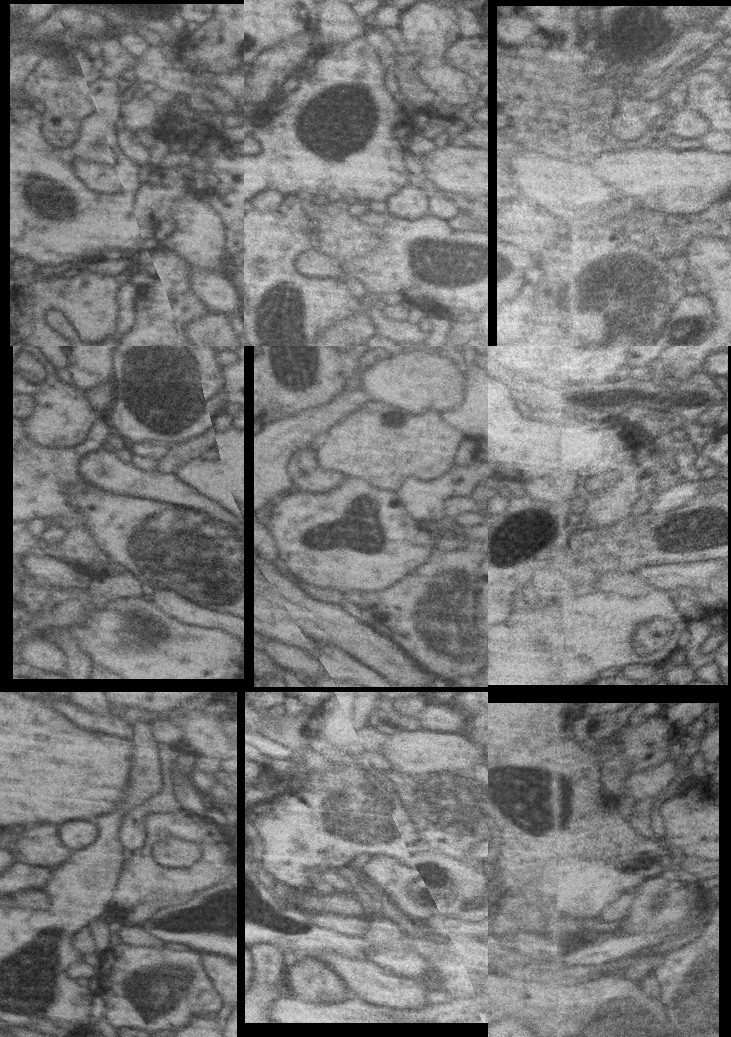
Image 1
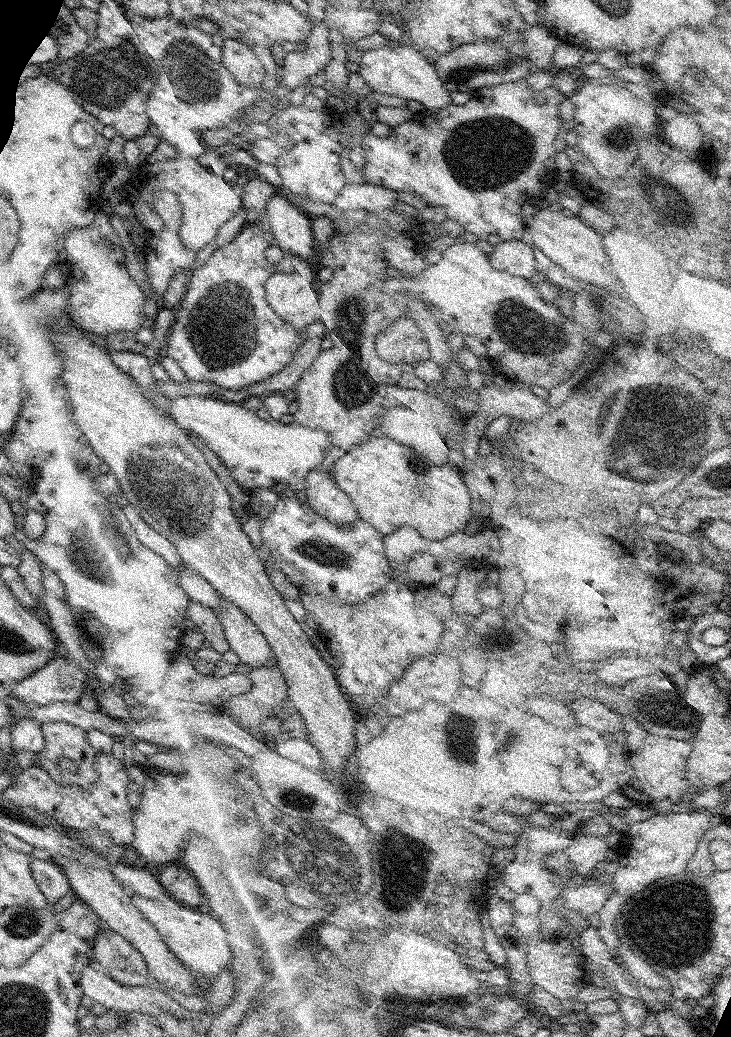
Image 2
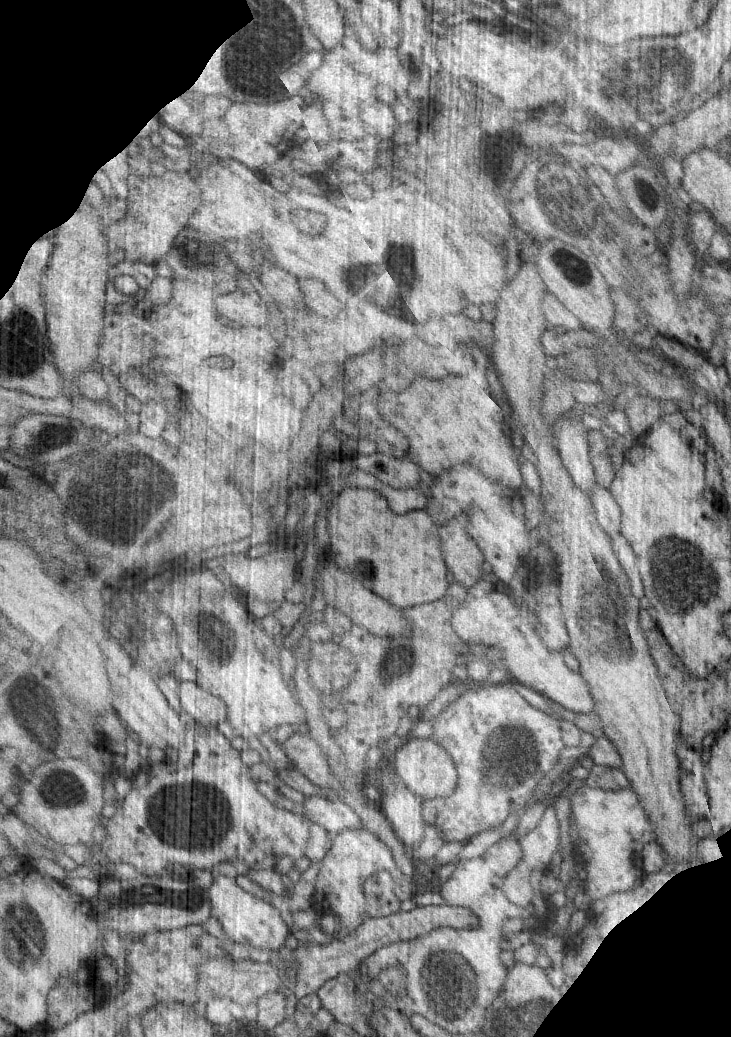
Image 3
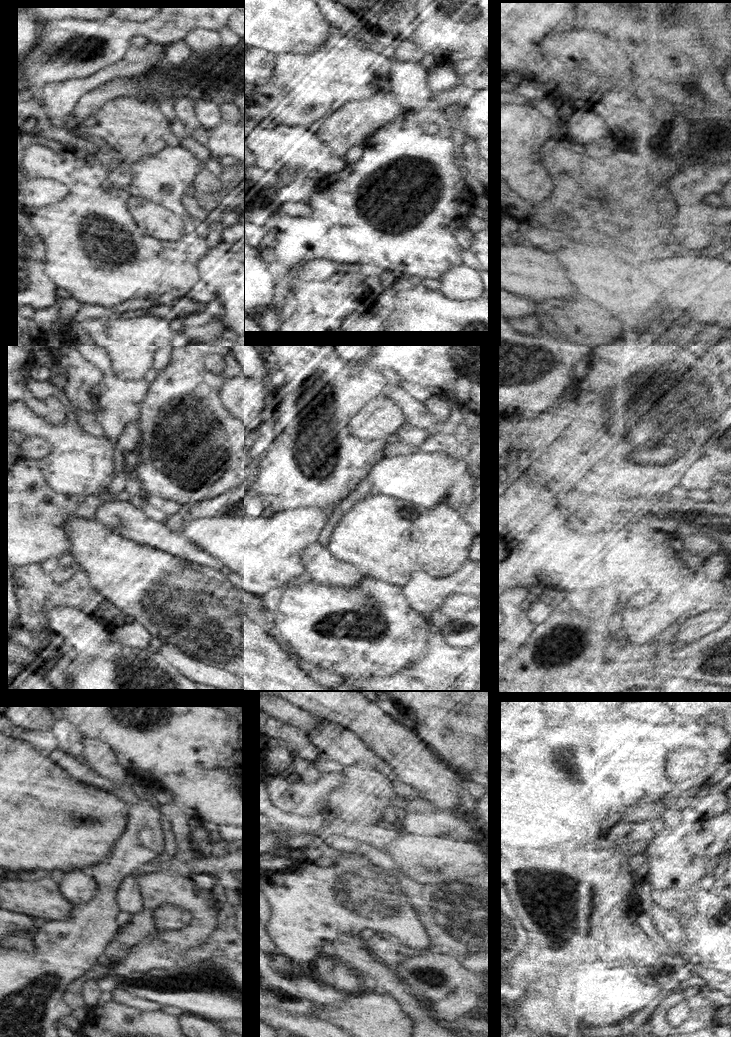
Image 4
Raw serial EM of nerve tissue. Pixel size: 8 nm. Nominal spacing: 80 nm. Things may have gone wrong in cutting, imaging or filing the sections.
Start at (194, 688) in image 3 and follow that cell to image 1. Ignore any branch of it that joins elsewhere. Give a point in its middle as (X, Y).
(410, 203)

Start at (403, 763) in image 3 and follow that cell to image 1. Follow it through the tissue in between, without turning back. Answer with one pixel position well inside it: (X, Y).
(213, 335)

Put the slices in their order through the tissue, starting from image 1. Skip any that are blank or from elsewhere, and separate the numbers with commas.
1, 4, 2, 3

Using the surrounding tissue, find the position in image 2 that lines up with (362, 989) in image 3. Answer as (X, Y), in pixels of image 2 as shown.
(271, 41)

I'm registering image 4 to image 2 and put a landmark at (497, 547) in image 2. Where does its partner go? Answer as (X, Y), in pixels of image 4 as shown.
(528, 563)

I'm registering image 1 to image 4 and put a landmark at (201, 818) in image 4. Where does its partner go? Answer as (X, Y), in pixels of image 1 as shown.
(198, 754)

